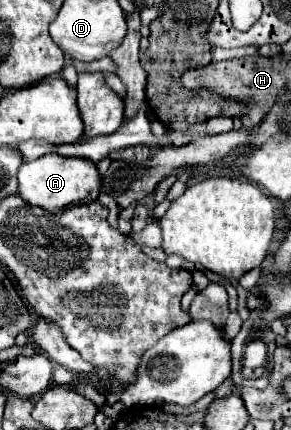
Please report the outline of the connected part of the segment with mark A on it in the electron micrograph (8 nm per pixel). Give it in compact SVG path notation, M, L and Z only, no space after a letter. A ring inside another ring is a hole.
M45 154L37 160L23 162L19 168L19 196L51 214L67 210L71 206L91 204L101 192L101 176L97 166L87 158L65 158L59 154Z

